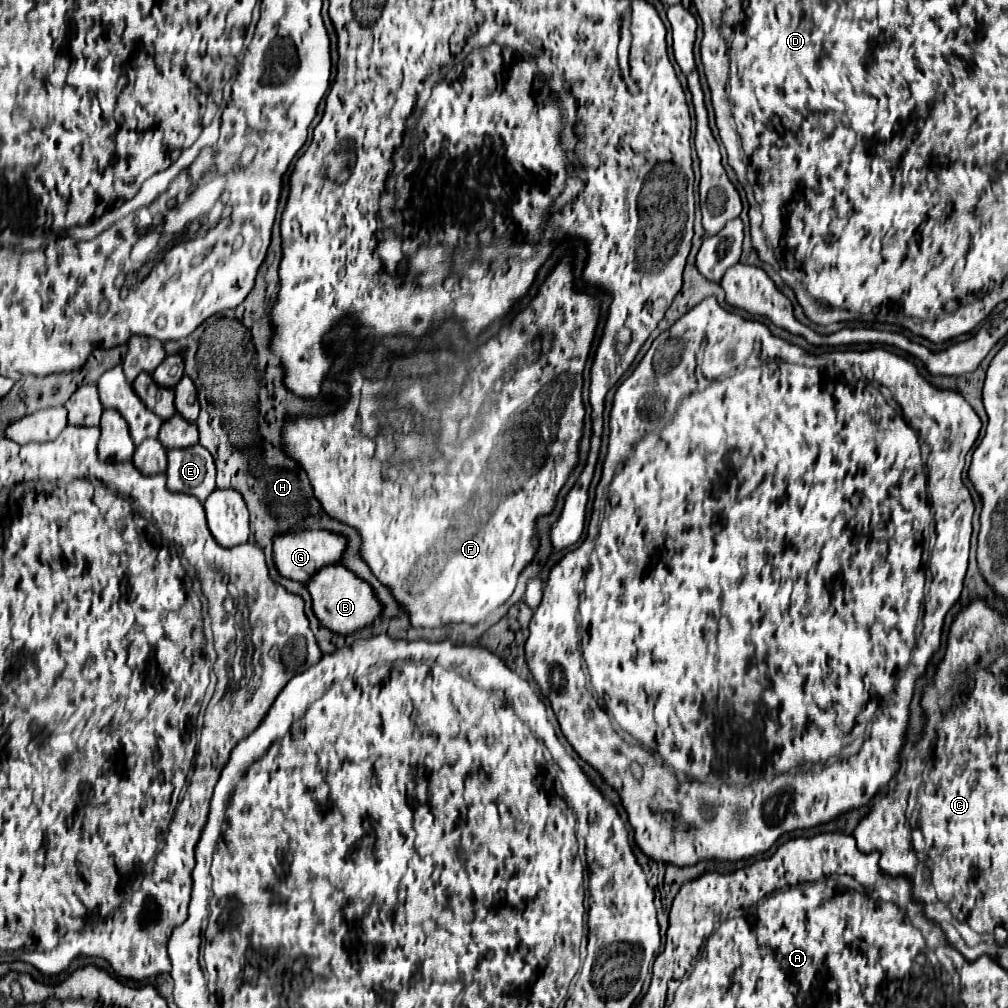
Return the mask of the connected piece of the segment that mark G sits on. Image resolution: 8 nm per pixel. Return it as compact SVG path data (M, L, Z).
M302 530L290 532L274 538L274 562L282 576L290 580L298 580L302 584L310 582L314 574L318 574L324 566L342 562L342 554L348 548L348 540L342 534L334 534L328 530Z

